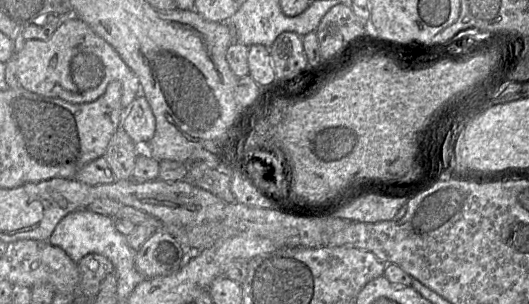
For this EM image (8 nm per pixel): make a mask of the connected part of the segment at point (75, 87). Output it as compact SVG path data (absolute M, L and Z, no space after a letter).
M76 16L63 17L49 40L25 40L16 56L17 76L21 87L45 97L60 98L74 104L88 103L102 96L111 81L119 81L122 85L121 105L127 110L140 93L140 81L137 75L109 43Z

